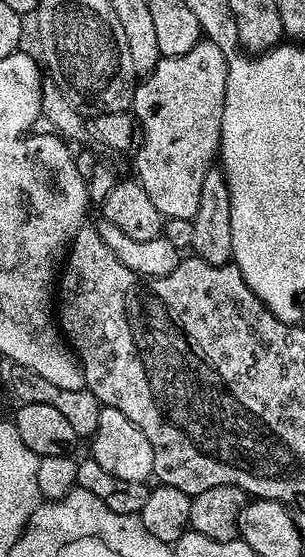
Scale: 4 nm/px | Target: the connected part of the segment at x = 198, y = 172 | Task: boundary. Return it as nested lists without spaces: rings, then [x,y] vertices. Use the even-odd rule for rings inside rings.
[[[202,40],[182,56],[161,58],[160,63],[136,83],[130,111],[138,127],[138,142],[140,138],[140,147],[136,150],[134,177],[142,184],[142,188],[146,188],[146,196],[150,196],[154,208],[158,208],[158,212],[166,220],[191,219],[198,212],[198,196],[202,196],[202,180],[206,172],[213,169],[220,153],[222,108],[226,100],[227,75],[228,58],[222,52],[222,48],[218,48],[218,44]]]

